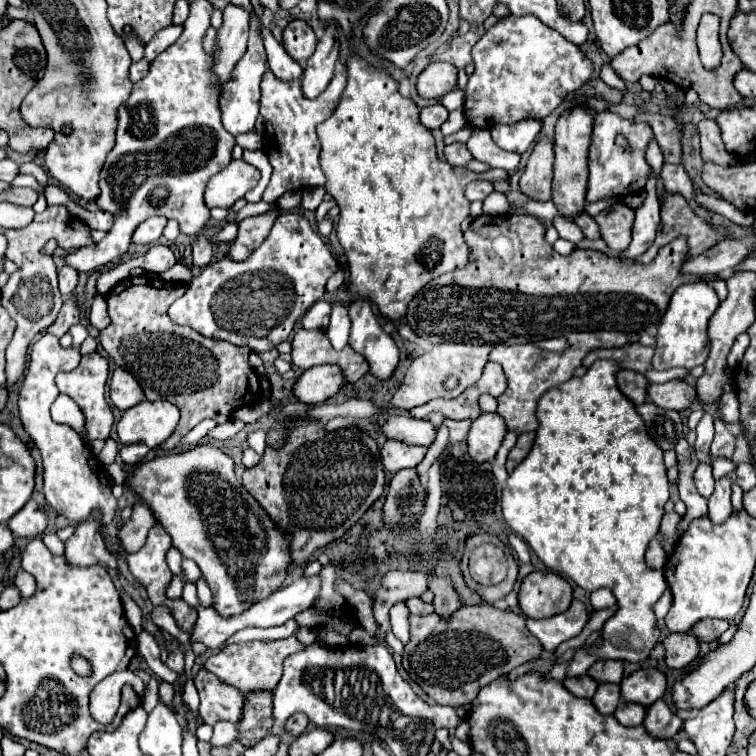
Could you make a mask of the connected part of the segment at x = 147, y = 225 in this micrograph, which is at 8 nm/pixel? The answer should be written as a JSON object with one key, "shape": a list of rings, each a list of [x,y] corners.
{"shape":[[[152,216],[152,218],[144,220],[144,224],[140,224],[140,228],[136,228],[132,242],[134,244],[152,244],[152,242],[160,240],[160,236],[164,234],[164,228],[166,228],[166,218]]]}

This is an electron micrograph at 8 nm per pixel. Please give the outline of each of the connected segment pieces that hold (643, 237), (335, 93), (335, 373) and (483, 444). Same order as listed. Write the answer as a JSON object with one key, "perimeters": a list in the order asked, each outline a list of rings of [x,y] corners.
{"perimeters":[[[[654,170],[649,175],[644,189],[647,197],[644,204],[636,210],[636,220],[634,220],[634,228],[632,228],[632,242],[630,242],[628,250],[618,254],[620,260],[638,258],[644,252],[644,248],[648,248],[654,242],[656,228],[660,224],[660,204],[658,204],[658,198],[656,198],[656,175]]],[[[270,70],[262,76],[260,114],[266,120],[264,152],[268,154],[270,164],[274,168],[272,180],[264,192],[266,202],[276,202],[284,192],[298,192],[304,188],[324,186],[326,178],[320,168],[320,142],[316,136],[316,126],[332,116],[334,108],[338,106],[344,86],[346,86],[346,72],[338,72],[330,80],[328,88],[320,96],[310,100],[302,94],[300,80],[284,82],[276,78]]],[[[324,364],[324,366],[308,368],[296,380],[292,392],[300,402],[308,406],[316,406],[326,402],[330,396],[334,396],[342,384],[344,384],[342,370],[336,364]]],[[[480,414],[468,432],[468,454],[474,462],[488,462],[496,456],[506,434],[506,424],[498,414]]]]}

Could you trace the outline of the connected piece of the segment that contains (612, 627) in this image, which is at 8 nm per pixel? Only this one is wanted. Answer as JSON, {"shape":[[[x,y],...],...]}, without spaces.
{"shape":[[[598,360],[594,362],[588,372],[582,378],[570,378],[568,382],[560,384],[558,388],[550,388],[548,392],[544,392],[544,396],[540,396],[540,404],[536,408],[536,418],[538,418],[538,430],[536,430],[536,440],[534,446],[530,450],[530,454],[514,468],[514,472],[508,476],[506,480],[506,488],[502,492],[502,514],[508,522],[508,526],[512,528],[514,534],[518,534],[520,538],[524,538],[530,548],[536,552],[536,556],[552,570],[558,570],[562,574],[568,574],[568,578],[572,578],[580,588],[584,590],[596,590],[596,588],[610,588],[612,594],[618,600],[618,612],[614,614],[608,622],[604,624],[604,640],[600,644],[598,650],[578,650],[574,660],[568,666],[568,676],[582,676],[586,674],[586,670],[600,658],[612,658],[612,660],[628,660],[628,662],[642,662],[648,658],[650,650],[654,648],[654,644],[658,642],[660,630],[656,626],[656,618],[652,612],[652,604],[664,594],[666,580],[662,572],[654,572],[646,566],[644,562],[644,552],[650,544],[650,540],[656,536],[658,528],[660,528],[660,520],[664,514],[664,504],[668,502],[668,478],[666,478],[666,466],[664,466],[664,452],[662,448],[648,436],[644,422],[640,414],[634,410],[634,404],[618,390],[616,386],[616,368],[618,364],[612,360]]]}

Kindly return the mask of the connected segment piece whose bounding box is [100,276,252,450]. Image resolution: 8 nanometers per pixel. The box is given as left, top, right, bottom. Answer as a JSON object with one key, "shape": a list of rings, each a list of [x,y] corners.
{"shape":[[[152,276],[126,278],[108,294],[110,326],[100,330],[100,344],[108,356],[142,386],[146,400],[168,400],[178,406],[180,422],[174,434],[160,446],[174,450],[180,438],[198,422],[212,418],[226,422],[234,410],[246,406],[244,396],[250,390],[252,368],[248,364],[248,346],[234,346],[224,340],[212,340],[196,334],[192,328],[178,326],[168,318],[170,304],[186,292],[186,284],[172,284]]]}

